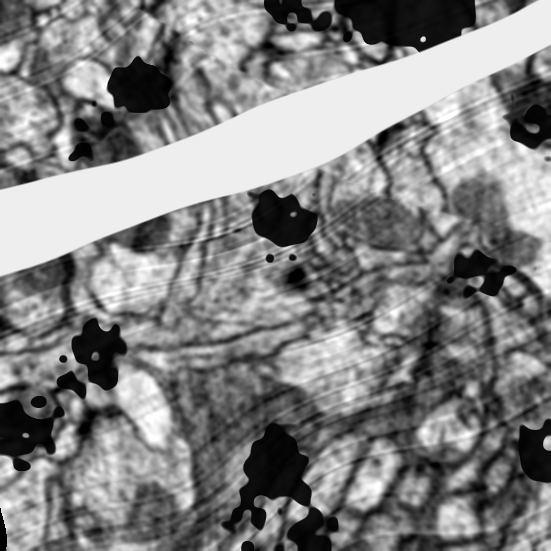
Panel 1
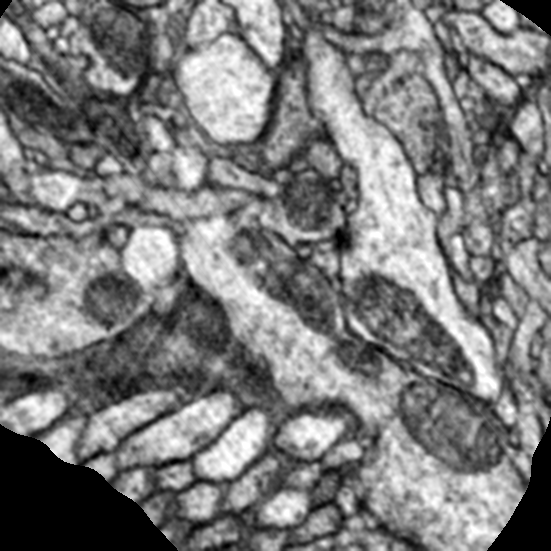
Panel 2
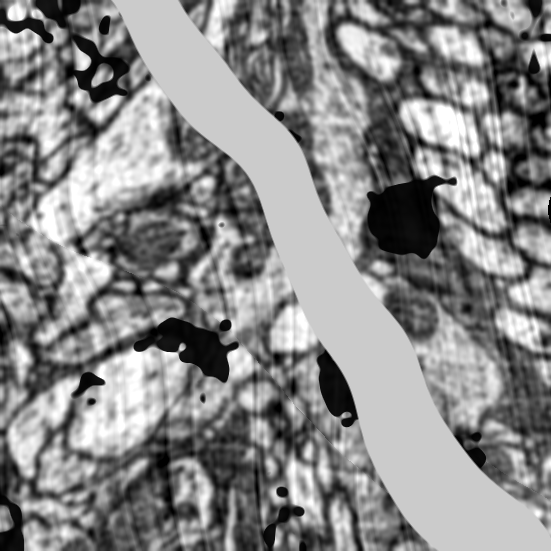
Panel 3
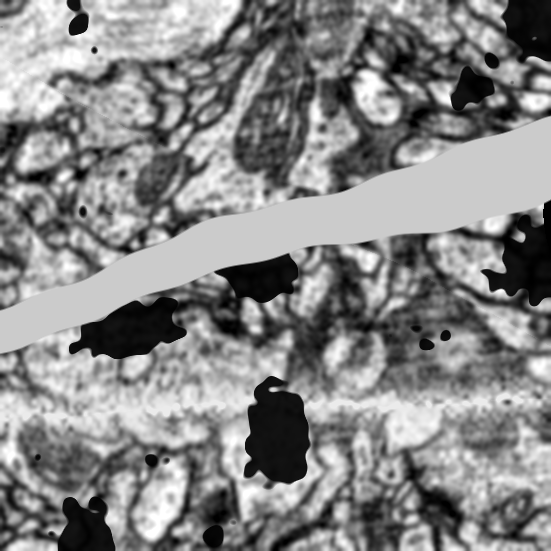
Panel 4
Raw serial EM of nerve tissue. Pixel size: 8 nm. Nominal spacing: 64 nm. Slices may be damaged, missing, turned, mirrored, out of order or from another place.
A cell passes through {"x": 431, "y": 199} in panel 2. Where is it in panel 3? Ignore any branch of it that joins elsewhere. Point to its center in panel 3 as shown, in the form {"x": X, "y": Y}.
{"x": 53, "y": 169}

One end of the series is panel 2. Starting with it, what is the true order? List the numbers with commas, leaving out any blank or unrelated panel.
2, 3, 4, 1

